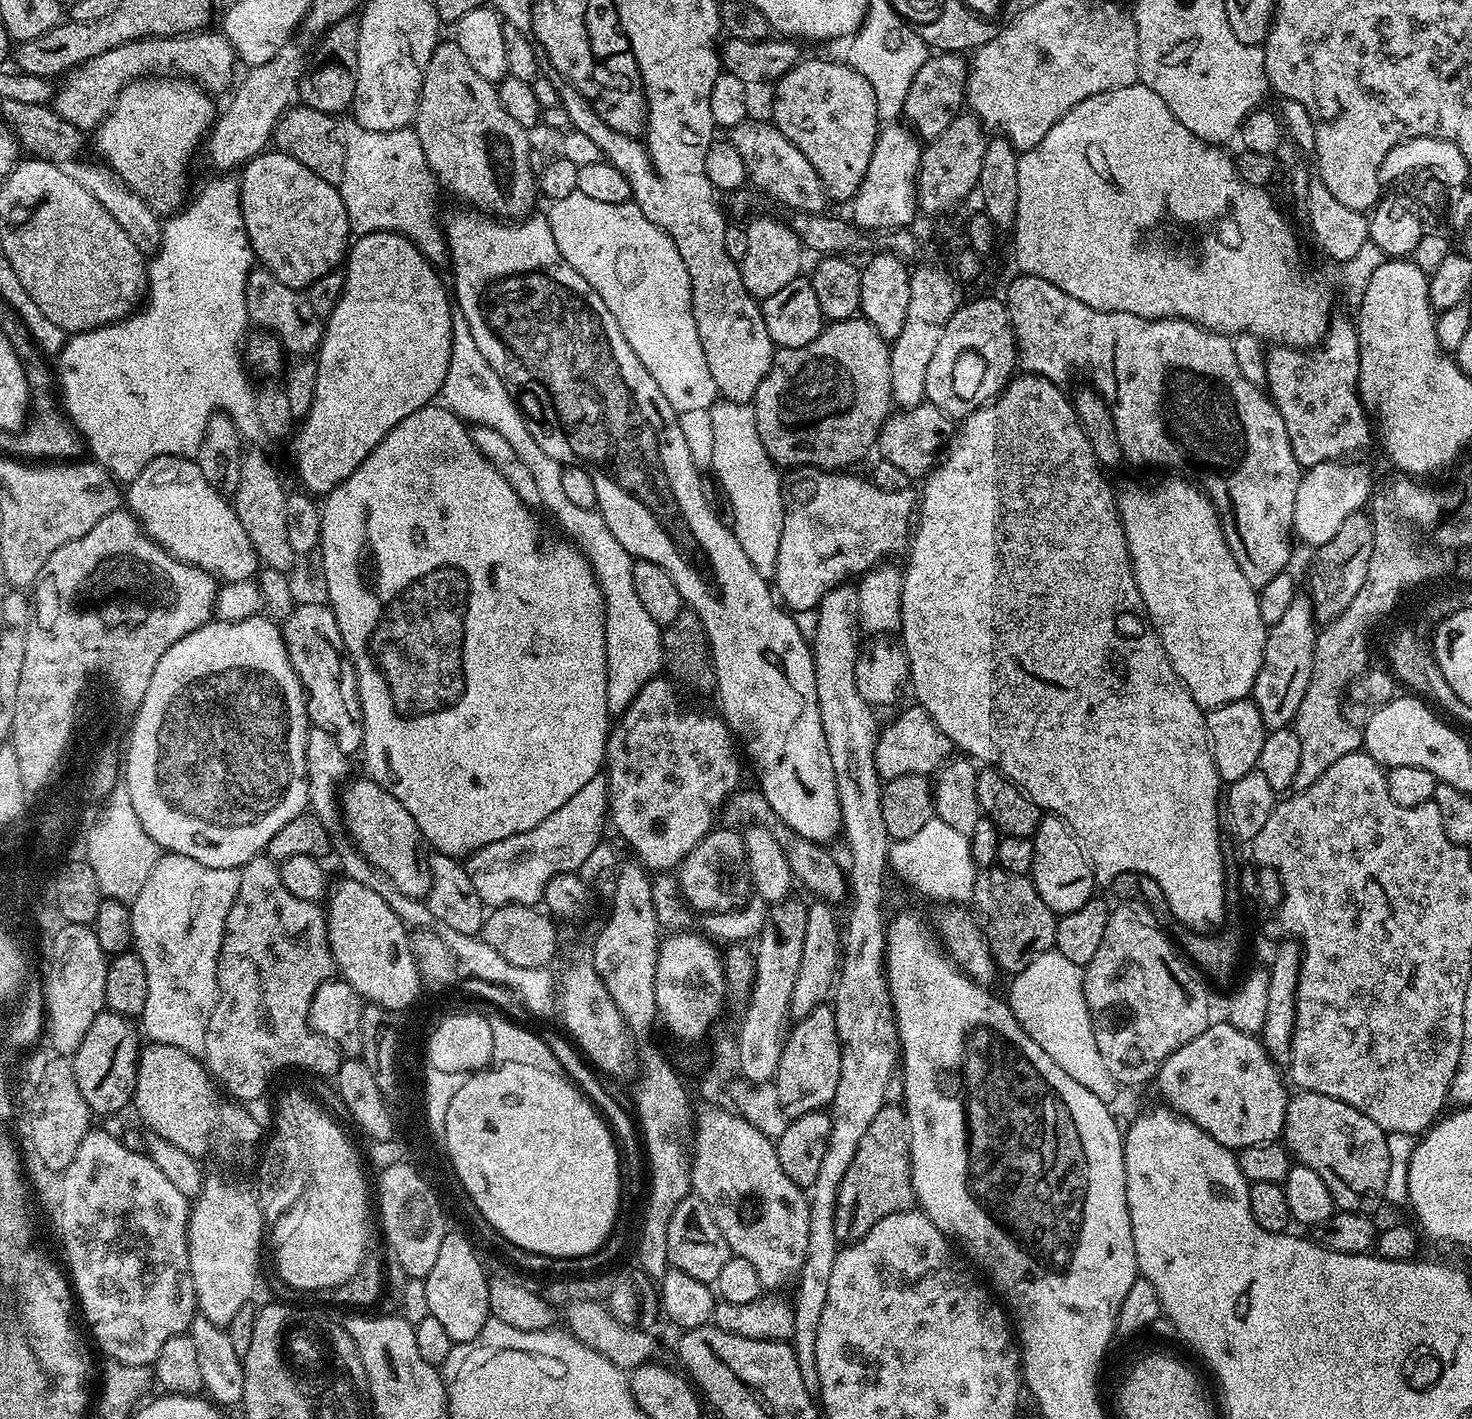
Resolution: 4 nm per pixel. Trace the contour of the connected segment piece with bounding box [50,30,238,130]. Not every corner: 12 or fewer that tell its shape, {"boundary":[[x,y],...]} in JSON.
{"boundary":[[223,34],[147,36],[79,65],[50,107],[95,130],[120,91],[181,74],[227,93],[238,55]]}

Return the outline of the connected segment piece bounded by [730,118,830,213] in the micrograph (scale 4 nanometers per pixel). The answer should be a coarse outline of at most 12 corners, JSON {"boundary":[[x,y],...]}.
{"boundary":[[775,124],[730,129],[748,180],[792,212],[830,201],[814,166]]}

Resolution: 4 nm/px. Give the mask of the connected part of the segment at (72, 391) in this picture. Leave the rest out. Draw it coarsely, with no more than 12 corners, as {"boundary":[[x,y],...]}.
{"boundary":[[240,180],[163,221],[142,307],[58,392],[130,482],[217,413],[260,432]]}

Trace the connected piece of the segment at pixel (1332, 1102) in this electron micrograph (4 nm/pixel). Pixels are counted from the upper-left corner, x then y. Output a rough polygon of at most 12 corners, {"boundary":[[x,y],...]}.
{"boundary":[[1297,1091],[1282,1140],[1339,1211],[1374,1213],[1390,1136],[1338,1098]]}

